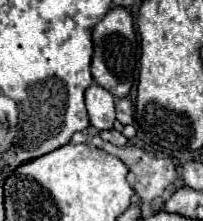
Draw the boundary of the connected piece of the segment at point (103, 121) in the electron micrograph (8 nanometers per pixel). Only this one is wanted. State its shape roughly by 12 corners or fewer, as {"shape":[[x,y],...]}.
{"shape":[[92,85],[86,91],[90,125],[112,129],[116,99]]}

